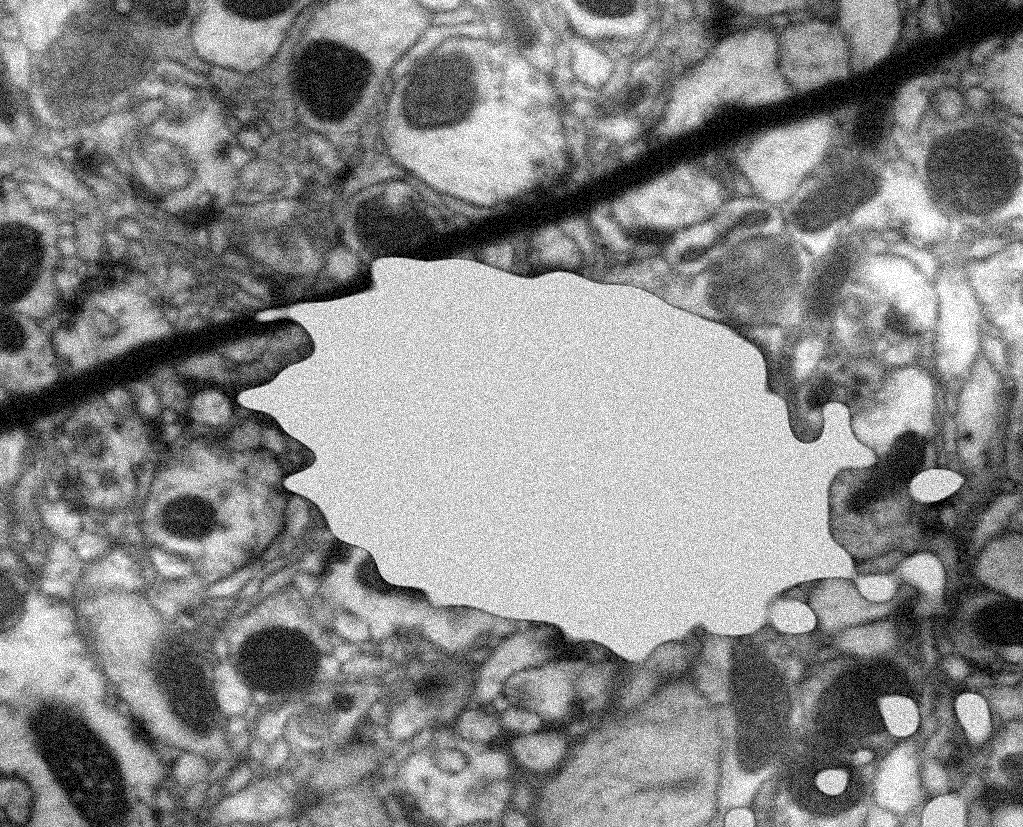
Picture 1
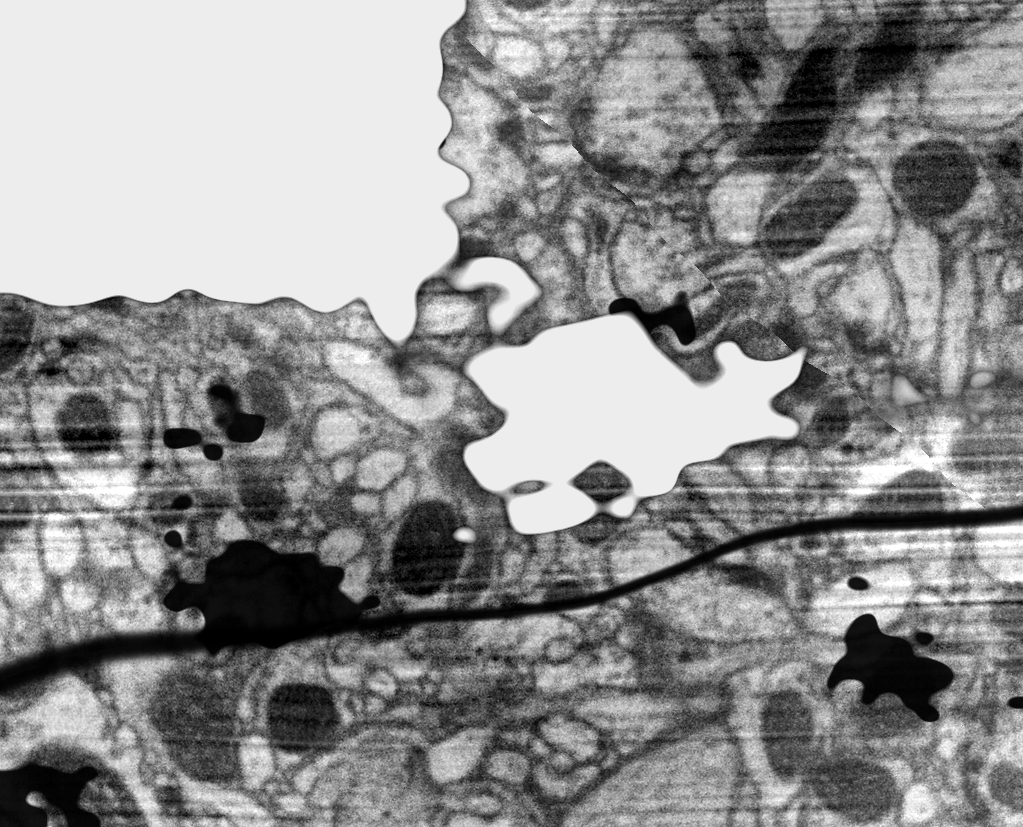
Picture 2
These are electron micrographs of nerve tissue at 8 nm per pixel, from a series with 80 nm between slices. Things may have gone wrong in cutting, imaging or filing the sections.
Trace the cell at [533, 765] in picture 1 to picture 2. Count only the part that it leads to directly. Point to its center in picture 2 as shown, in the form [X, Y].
[552, 784]

